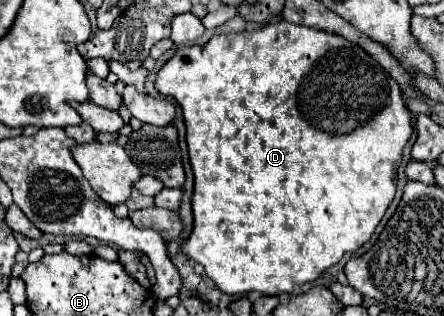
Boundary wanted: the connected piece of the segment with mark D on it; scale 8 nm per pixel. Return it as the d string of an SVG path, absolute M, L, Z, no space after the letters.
M276 21L262 25L254 31L214 35L206 45L184 45L174 57L158 71L156 89L174 97L182 107L186 121L186 141L190 163L194 169L194 229L182 251L200 263L214 285L228 295L242 295L250 291L260 291L264 295L292 293L294 287L318 279L328 267L336 265L346 251L356 251L374 233L376 225L384 217L388 205L396 193L396 169L402 161L402 149L412 135L412 115L404 103L402 89L398 81L374 61L360 45L322 29L312 29L304 25L294 25L288 21Z

